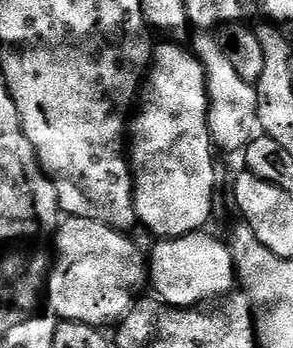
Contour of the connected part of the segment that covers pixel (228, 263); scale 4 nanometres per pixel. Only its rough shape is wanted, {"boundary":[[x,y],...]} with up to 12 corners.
{"boundary":[[210,231],[167,237],[148,281],[192,307],[235,288],[230,246]]}

